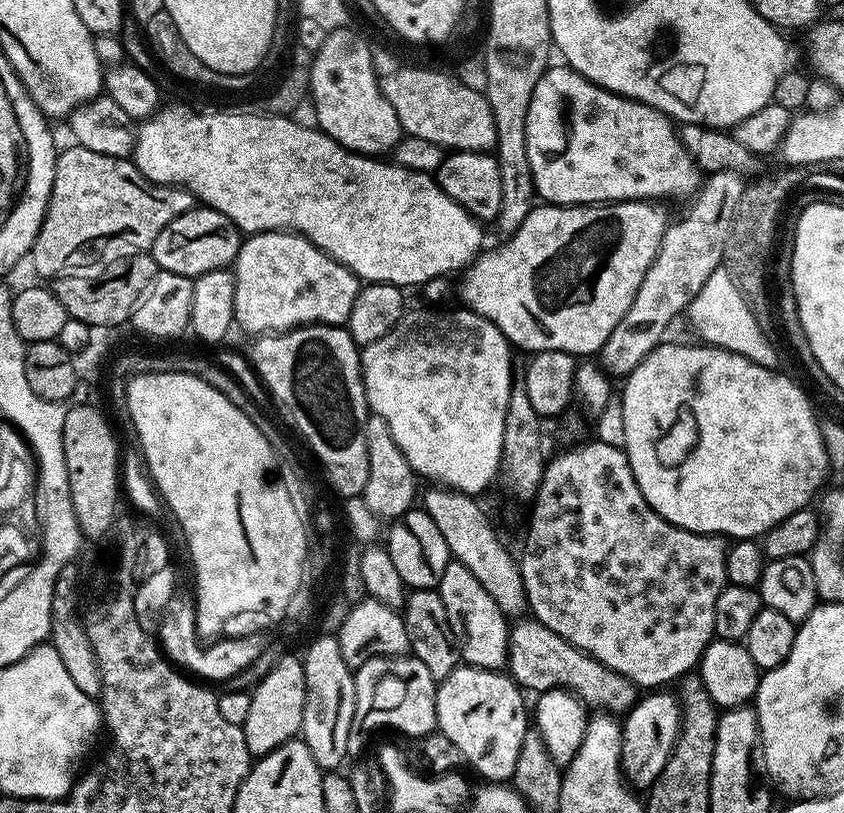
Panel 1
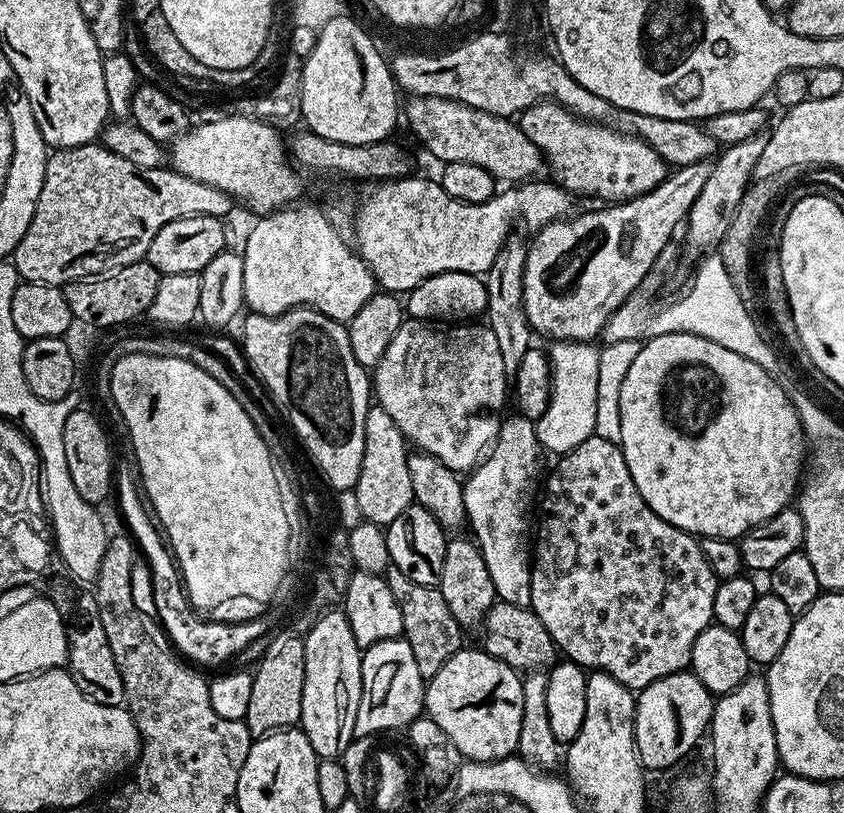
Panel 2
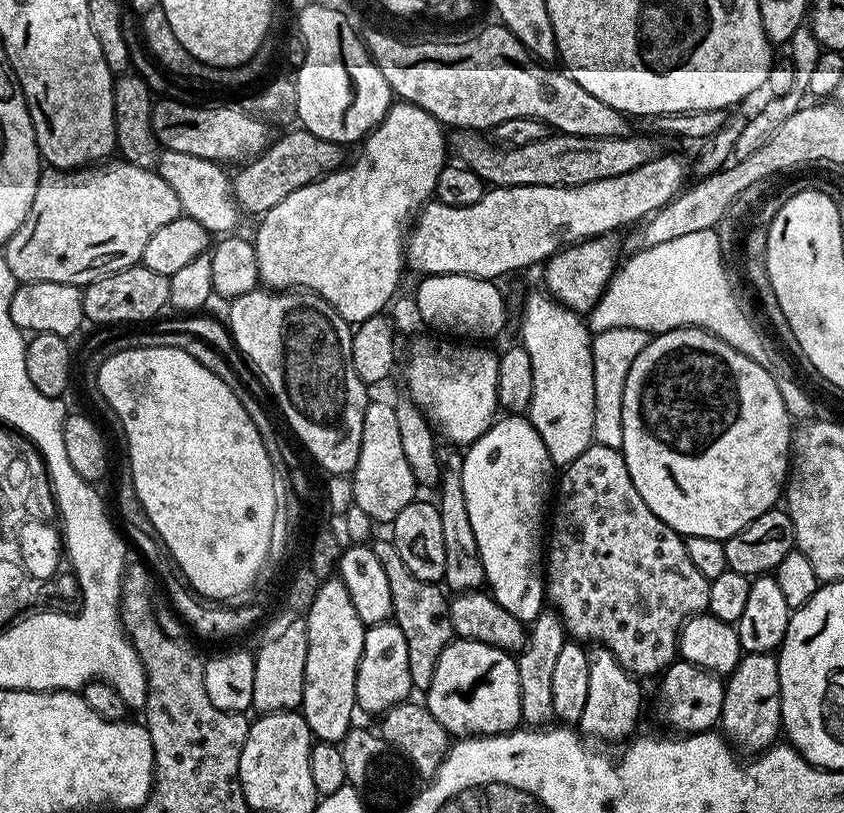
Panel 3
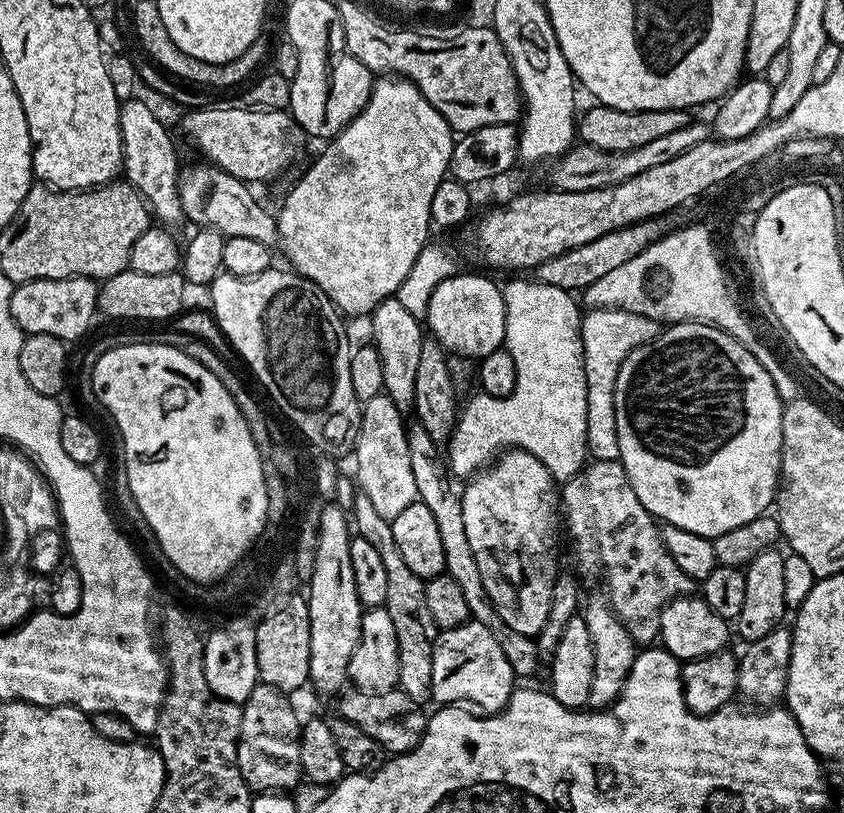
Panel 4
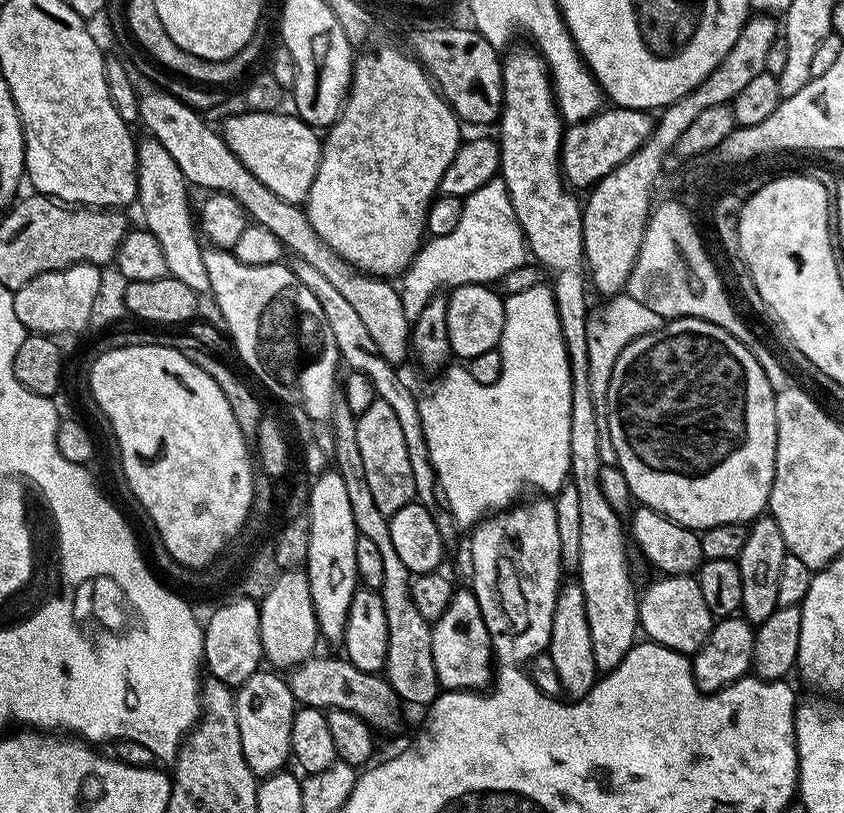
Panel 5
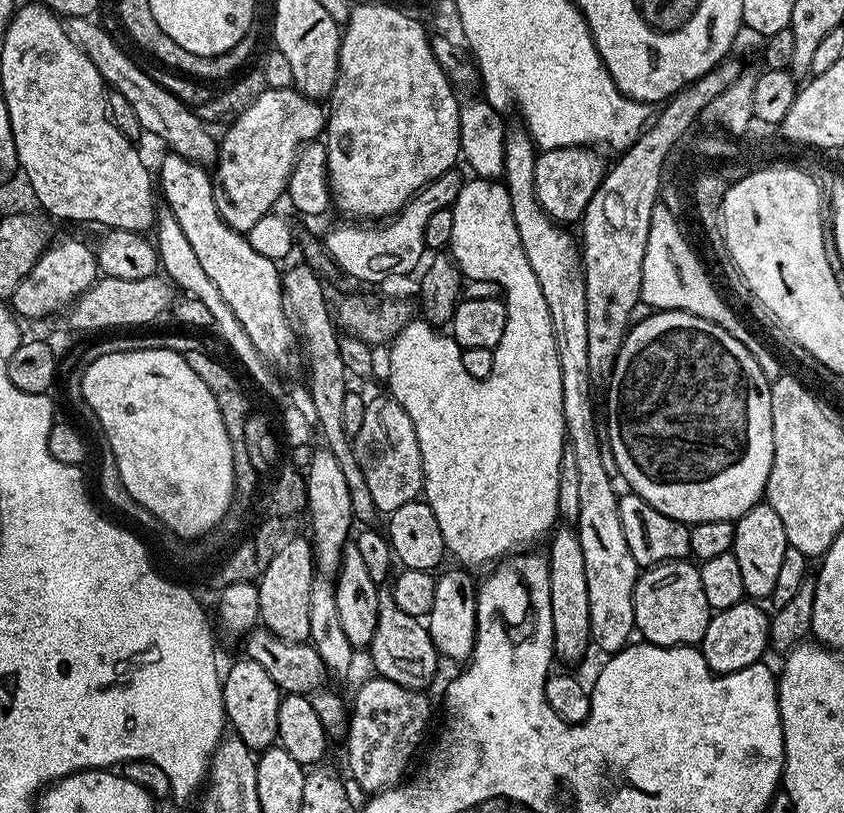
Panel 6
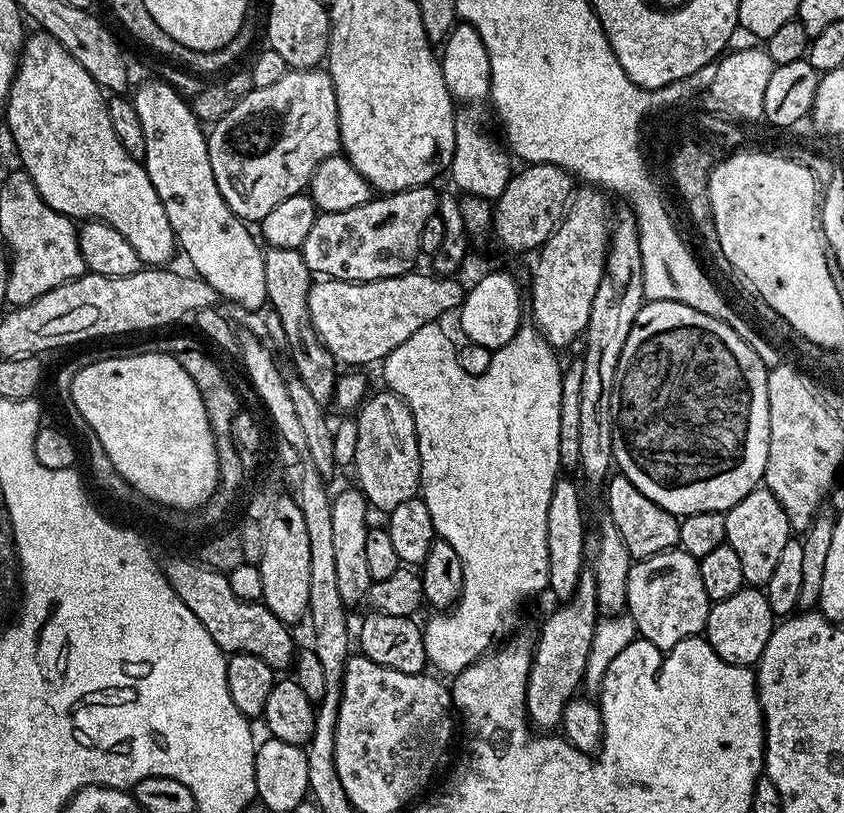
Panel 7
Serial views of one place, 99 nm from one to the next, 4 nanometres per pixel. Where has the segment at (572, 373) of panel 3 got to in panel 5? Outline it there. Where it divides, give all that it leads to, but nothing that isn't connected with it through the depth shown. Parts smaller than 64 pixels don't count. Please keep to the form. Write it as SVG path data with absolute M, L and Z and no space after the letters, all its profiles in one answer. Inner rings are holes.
M536 285L530 290L522 290L520 294L514 294L504 300L504 333L498 345L498 351L502 358L502 374L498 382L490 386L482 386L482 382L474 382L474 378L468 372L467 367L449 366L435 377L436 385L425 396L419 397L420 417L422 428L426 434L426 446L430 450L430 462L436 471L436 482L443 503L452 513L457 525L461 529L468 530L480 523L481 520L498 512L505 511L521 499L520 496L527 488L537 488L540 494L555 494L560 487L570 480L570 400L572 398L572 379L570 378L570 362L566 354L566 342L562 338L562 326L558 322L558 310L556 300L549 287Z

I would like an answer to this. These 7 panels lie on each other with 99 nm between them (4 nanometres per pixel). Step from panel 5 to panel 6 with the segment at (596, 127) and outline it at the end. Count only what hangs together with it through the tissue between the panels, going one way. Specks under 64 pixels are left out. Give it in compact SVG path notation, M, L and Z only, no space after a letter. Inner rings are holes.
M562 146L545 148L537 155L536 197L553 220L572 226L575 220L577 223L583 217L590 198L594 198L594 190L598 190L604 180L606 163L599 154L592 146Z

